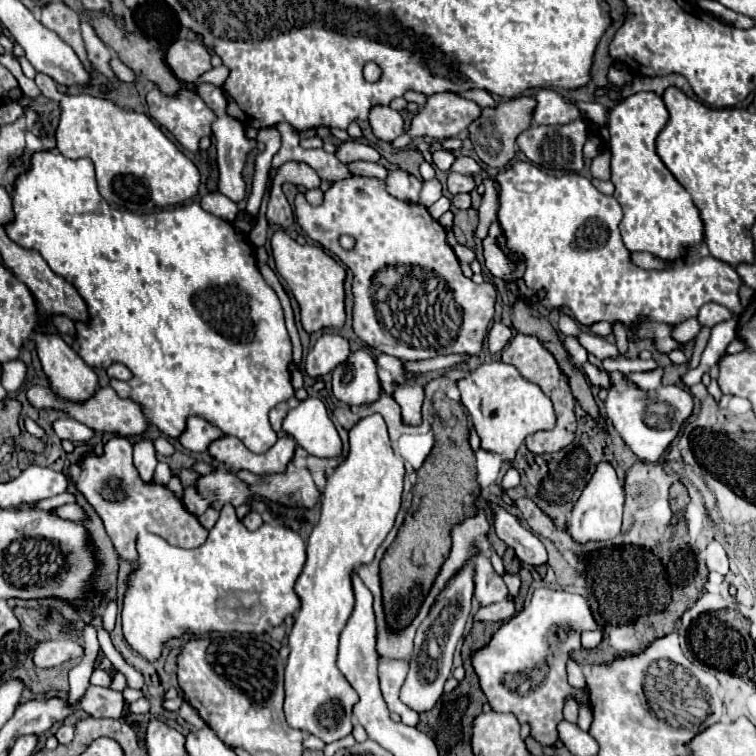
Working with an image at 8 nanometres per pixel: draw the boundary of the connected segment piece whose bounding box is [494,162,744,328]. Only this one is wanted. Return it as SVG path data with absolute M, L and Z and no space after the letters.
M514 162L500 170L494 180L500 184L498 222L506 236L504 246L510 254L524 258L526 286L548 300L552 310L568 308L580 326L590 328L596 322L622 322L626 328L636 328L640 322L678 326L684 320L694 318L706 302L722 304L734 316L742 314L744 306L738 296L742 280L730 264L716 260L714 256L694 258L692 262L666 270L644 270L634 266L618 230L622 220L622 208L618 200L598 192L588 178L580 174L564 174L556 178L530 162Z

